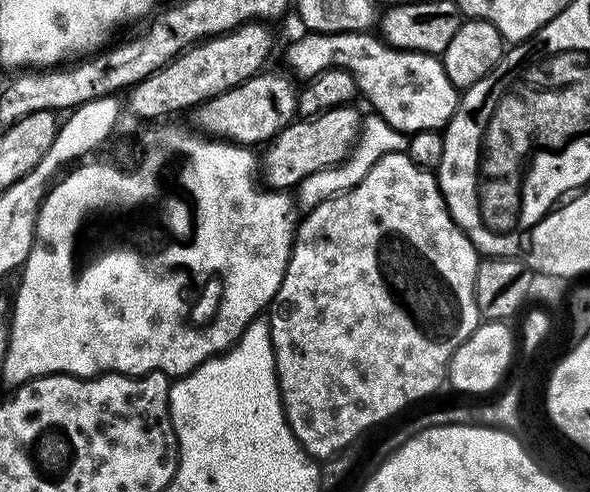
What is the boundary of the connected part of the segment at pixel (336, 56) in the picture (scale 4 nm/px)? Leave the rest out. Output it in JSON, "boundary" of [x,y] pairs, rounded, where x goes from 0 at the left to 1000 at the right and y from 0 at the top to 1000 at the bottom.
{"boundary":[[[629,63],[522,65],[514,71],[488,98],[490,142],[486,140],[486,144],[497,157],[510,154],[512,165],[527,167],[559,138],[583,138],[598,154],[605,189],[612,197],[617,193],[631,209],[629,226],[651,242],[668,264],[686,272],[720,268],[722,264],[742,268],[759,258],[766,234],[773,230],[781,189],[769,175],[769,167],[763,167],[746,114],[663,98],[642,71],[632,69]]]}

